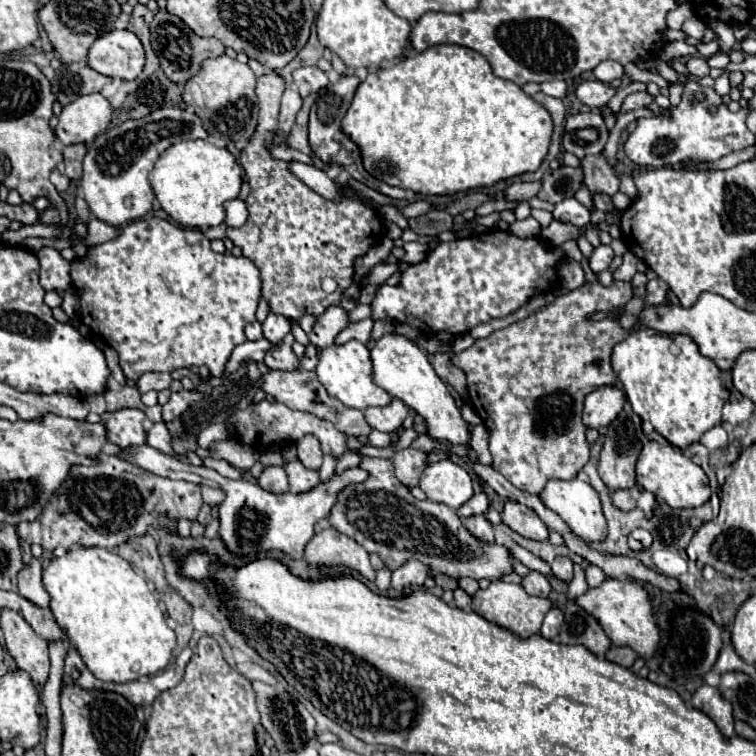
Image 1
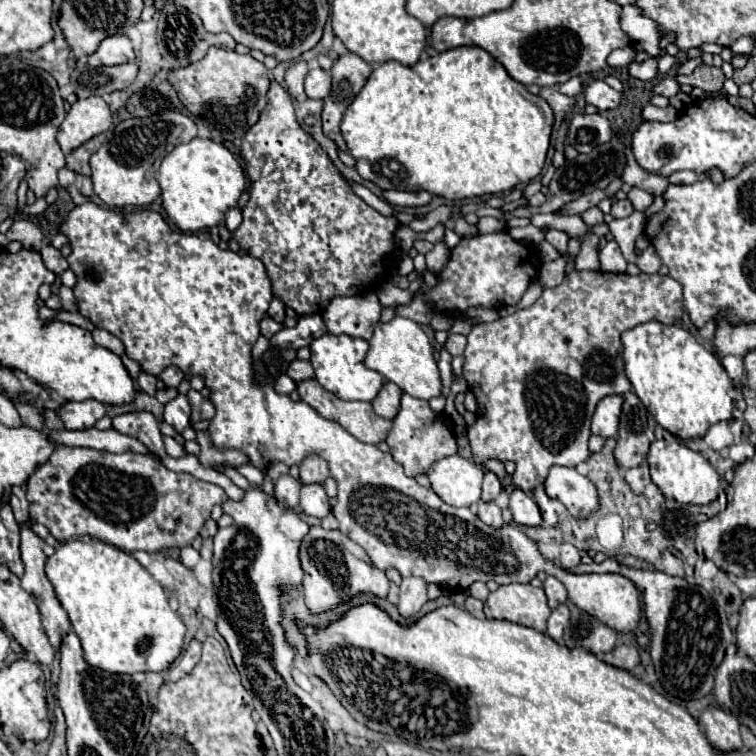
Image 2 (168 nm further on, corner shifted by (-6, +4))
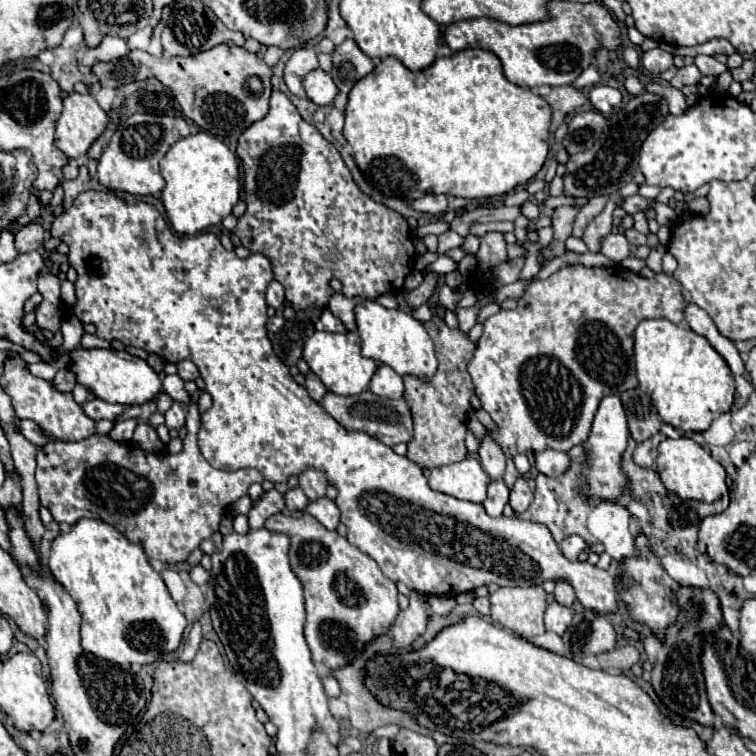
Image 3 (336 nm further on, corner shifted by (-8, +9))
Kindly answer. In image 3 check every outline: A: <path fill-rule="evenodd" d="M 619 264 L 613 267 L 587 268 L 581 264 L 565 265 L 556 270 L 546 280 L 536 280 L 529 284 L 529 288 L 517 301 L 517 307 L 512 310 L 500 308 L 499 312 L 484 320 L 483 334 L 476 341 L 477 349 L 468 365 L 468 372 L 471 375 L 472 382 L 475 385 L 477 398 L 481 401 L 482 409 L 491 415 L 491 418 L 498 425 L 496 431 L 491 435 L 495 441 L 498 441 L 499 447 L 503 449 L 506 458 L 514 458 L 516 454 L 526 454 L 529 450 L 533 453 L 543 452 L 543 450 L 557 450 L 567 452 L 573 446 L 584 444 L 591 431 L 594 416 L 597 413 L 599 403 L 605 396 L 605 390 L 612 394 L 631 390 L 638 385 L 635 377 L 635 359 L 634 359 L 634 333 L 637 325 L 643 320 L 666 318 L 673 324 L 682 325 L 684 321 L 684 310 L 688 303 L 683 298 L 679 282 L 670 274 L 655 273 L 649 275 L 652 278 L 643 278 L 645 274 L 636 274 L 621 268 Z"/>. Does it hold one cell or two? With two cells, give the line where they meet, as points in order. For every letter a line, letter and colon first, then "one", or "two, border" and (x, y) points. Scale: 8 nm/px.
A: one

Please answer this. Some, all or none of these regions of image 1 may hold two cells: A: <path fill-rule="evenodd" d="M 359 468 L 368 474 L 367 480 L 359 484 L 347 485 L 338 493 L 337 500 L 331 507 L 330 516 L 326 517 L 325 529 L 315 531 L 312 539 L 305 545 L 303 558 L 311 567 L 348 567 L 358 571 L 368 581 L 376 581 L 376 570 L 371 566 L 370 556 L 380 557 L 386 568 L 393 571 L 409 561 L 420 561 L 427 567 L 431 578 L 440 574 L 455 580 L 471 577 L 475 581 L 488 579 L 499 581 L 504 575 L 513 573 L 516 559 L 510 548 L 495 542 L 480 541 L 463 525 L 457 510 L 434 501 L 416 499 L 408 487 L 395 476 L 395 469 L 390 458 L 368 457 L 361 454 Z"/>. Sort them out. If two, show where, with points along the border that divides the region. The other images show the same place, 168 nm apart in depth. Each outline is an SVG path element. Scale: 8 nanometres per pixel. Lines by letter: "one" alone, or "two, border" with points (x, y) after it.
A: two, border (327, 526), (330, 525), (353, 538), (370, 555)

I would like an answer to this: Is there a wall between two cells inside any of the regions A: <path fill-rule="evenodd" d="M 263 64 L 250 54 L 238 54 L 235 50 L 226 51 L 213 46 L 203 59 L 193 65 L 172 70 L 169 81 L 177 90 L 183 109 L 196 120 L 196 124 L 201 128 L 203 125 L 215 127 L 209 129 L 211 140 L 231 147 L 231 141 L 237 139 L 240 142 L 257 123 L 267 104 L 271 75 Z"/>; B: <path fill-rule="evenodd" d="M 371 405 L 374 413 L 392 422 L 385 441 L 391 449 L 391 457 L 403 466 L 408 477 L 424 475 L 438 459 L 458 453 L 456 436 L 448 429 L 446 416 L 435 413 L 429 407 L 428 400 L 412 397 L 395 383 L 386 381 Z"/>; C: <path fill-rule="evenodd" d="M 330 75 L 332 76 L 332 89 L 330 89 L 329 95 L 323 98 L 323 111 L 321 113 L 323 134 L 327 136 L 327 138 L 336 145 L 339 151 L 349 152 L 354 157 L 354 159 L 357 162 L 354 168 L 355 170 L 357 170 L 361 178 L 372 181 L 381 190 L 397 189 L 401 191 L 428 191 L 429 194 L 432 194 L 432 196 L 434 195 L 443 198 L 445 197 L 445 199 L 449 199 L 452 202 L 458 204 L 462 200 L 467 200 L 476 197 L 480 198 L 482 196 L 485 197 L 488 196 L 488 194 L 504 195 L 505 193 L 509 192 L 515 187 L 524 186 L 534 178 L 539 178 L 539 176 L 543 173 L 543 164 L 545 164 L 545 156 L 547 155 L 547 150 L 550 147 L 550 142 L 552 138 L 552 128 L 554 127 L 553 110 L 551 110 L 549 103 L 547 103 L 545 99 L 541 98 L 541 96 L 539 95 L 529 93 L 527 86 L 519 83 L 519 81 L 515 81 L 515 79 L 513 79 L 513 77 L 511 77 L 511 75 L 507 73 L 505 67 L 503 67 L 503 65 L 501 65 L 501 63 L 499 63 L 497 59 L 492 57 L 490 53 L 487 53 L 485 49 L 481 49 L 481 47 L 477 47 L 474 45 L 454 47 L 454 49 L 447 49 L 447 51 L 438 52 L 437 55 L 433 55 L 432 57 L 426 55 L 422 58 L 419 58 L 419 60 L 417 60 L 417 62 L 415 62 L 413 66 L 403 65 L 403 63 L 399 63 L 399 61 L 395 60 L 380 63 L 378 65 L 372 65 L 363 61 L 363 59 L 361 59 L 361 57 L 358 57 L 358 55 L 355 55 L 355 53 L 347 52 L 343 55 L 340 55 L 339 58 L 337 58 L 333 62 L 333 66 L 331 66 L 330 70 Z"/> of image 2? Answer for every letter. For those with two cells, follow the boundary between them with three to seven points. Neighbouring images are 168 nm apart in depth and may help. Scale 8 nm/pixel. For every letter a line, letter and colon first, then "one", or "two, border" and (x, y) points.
A: one
B: two, border (404, 392), (400, 397), (400, 406), (393, 421)
C: two, border (374, 65), (364, 85), (344, 110), (339, 125), (342, 139), (349, 151)

